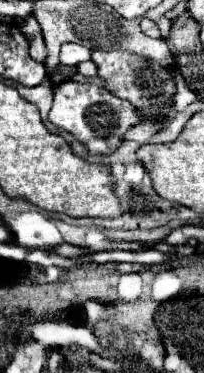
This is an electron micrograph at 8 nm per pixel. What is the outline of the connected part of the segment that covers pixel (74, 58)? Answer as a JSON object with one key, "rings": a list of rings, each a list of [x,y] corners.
{"rings":[[[65,44],[61,48],[59,58],[61,58],[61,64],[65,64],[65,66],[77,66],[91,58],[91,50],[85,46],[79,46],[79,44]]]}

